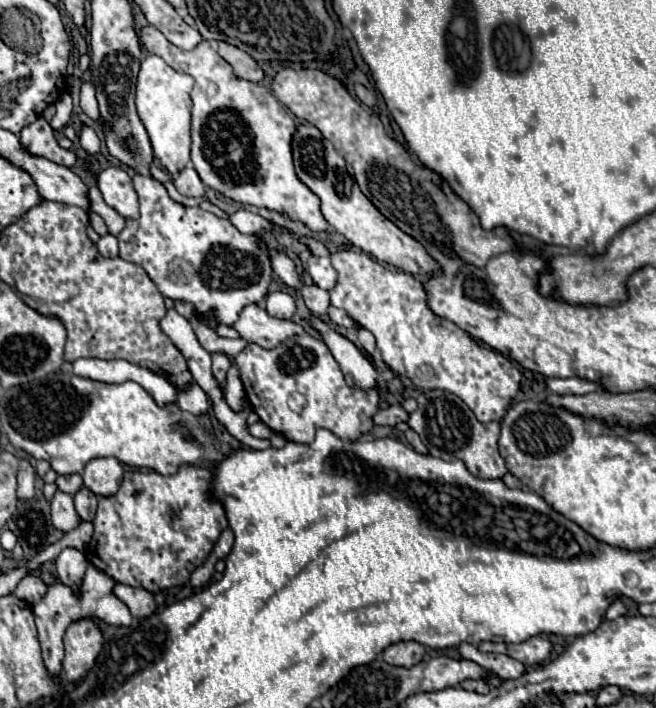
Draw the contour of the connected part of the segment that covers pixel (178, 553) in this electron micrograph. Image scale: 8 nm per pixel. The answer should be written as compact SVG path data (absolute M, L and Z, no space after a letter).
M182 465L180 471L176 475L170 475L170 477L164 477L164 475L156 473L156 471L146 471L146 473L144 471L128 471L128 473L124 473L124 481L122 481L122 485L120 485L120 489L118 489L116 495L98 497L100 499L98 501L98 511L96 511L96 517L92 521L94 523L94 535L92 535L92 539L94 539L94 551L92 551L92 555L94 557L88 559L88 561L96 569L100 569L106 575L110 575L114 581L130 585L130 587L144 587L150 593L158 593L160 589L170 589L170 587L186 585L188 579L190 579L190 573L208 559L208 555L212 553L212 549L214 549L214 545L216 545L216 541L218 541L218 537L222 533L222 529L228 527L226 511L224 511L222 503L212 495L210 489L212 489L212 473L208 469L204 469L204 467L194 467L194 465Z

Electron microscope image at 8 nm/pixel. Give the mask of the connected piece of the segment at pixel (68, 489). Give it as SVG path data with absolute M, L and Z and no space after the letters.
M74 473L74 475L58 475L56 485L58 485L60 491L74 495L82 487L82 477L78 473Z

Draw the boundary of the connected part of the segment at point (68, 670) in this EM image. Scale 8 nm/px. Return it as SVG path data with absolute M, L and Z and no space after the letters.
M94 619L74 621L64 635L64 647L66 647L66 657L62 661L64 677L68 681L82 679L94 665L102 649L102 643L104 637Z

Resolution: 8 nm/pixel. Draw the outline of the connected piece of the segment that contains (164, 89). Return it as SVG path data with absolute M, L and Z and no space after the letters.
M150 55L142 61L138 81L136 81L136 109L140 115L140 121L144 123L150 145L154 151L154 157L168 173L178 173L186 167L190 161L191 147L191 114L190 89L194 85L194 79L186 73L174 71L170 65L166 65L164 59Z

